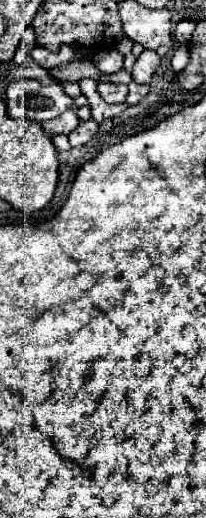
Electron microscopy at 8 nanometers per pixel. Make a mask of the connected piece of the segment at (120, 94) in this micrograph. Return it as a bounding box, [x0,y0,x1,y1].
[97,83,127,103]

